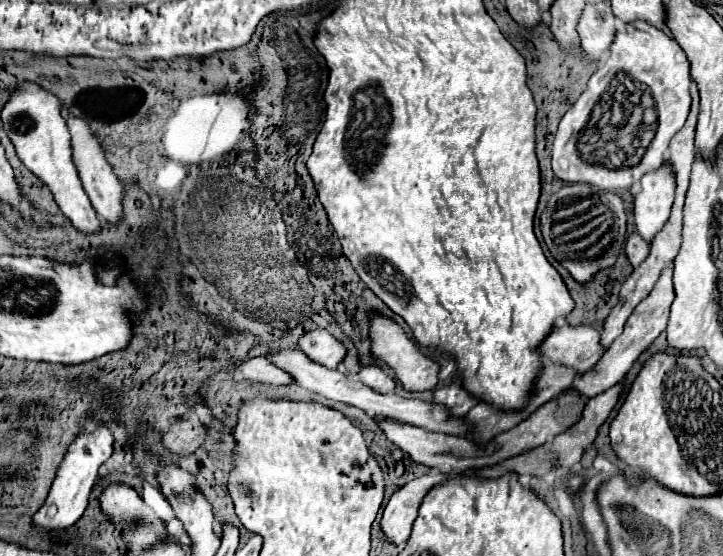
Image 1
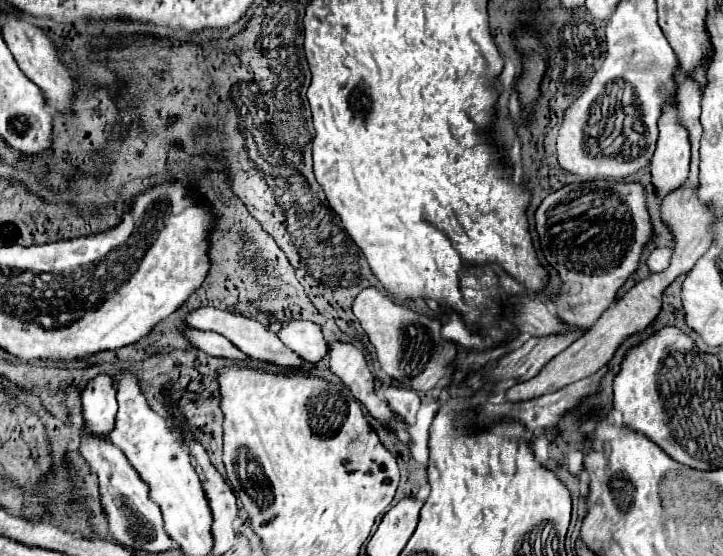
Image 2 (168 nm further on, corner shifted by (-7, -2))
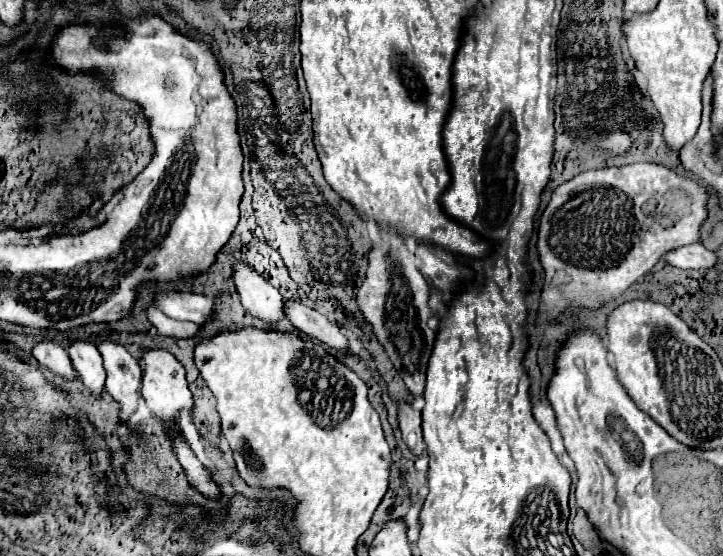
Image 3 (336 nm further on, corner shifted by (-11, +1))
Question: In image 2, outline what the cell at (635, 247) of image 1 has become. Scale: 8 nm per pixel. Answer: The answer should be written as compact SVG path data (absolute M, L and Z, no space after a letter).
M663 247L663 249L653 249L651 251L651 255L649 255L649 259L647 259L647 265L649 265L649 269L651 271L665 271L665 267L669 265L669 261L671 261L671 255L673 255L673 249L667 249L667 247Z

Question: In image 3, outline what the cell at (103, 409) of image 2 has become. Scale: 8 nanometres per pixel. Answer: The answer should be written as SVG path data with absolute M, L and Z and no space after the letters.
M75 342L69 350L71 362L75 364L75 370L81 378L81 382L85 384L85 388L91 390L91 394L101 400L103 392L105 392L105 378L107 372L103 368L103 358L97 350L97 346L89 344L89 342Z

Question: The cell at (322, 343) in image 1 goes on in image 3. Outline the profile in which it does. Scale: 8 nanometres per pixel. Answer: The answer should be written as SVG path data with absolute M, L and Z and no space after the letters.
M243 264L235 266L233 276L241 304L251 316L259 318L265 326L273 326L285 318L283 296L271 284L267 284L263 276Z

